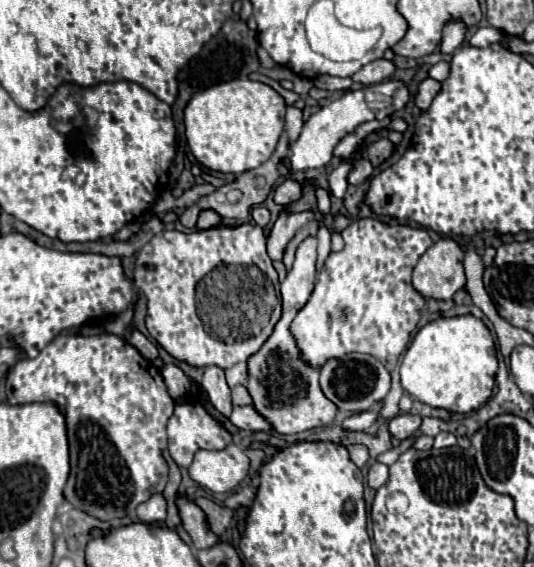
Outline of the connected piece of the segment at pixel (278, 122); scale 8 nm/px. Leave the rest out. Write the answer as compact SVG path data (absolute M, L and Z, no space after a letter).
M229 80L197 92L185 108L185 136L193 156L213 172L243 174L267 162L285 126L285 100L267 84Z

